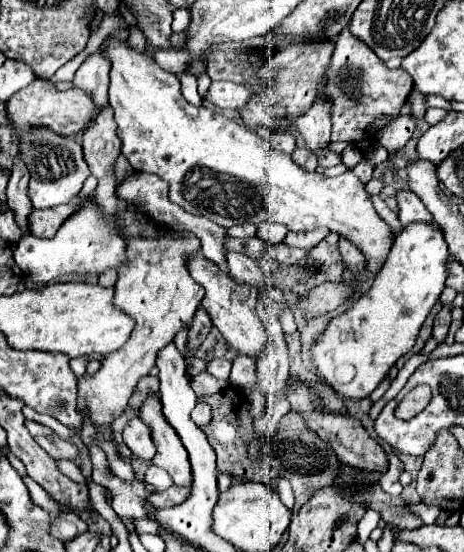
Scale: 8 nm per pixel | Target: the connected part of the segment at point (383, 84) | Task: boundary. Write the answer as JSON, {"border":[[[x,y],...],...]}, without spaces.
{"border":[[[349,25],[339,33],[335,41],[333,59],[327,67],[327,91],[335,95],[333,115],[333,131],[331,141],[353,141],[355,145],[369,145],[371,135],[367,129],[373,125],[379,115],[399,115],[411,93],[411,75],[407,71],[389,69],[361,39],[355,39]]]}

